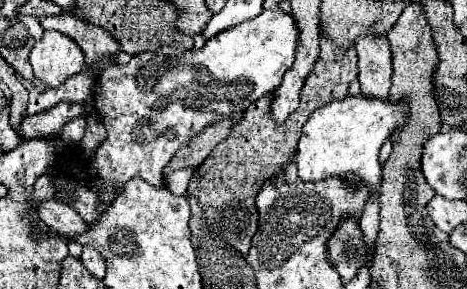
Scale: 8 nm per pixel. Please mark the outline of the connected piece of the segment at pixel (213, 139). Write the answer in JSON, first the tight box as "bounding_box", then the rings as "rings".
{"bounding_box":[164,118,234,176],"rings":[[[228,118],[224,122],[208,126],[208,130],[202,130],[188,146],[180,148],[172,156],[172,160],[164,168],[164,176],[174,170],[180,170],[180,168],[198,168],[204,162],[204,158],[214,150],[214,146],[228,136],[232,122],[234,122],[234,118]]]}

